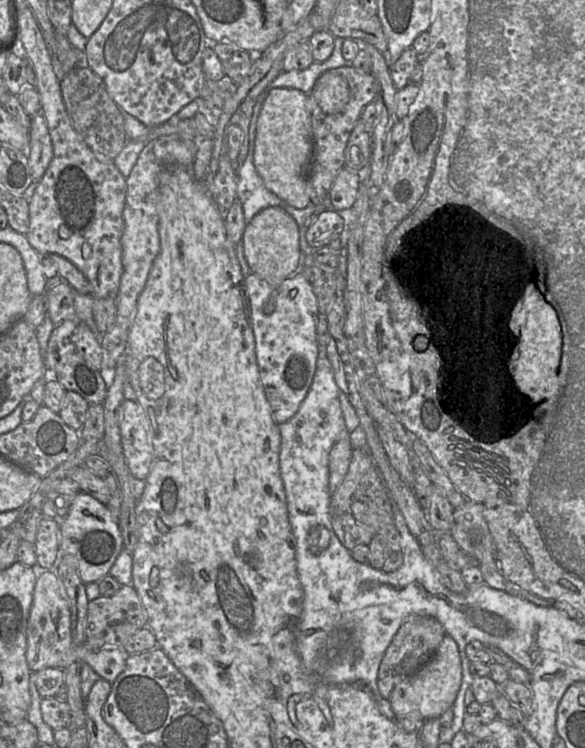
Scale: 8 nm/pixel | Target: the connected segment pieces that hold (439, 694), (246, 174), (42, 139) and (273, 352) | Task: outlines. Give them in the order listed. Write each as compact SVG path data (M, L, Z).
M446 635L435 655L414 675L398 684L389 702L395 717L419 713L424 719L436 719L452 709L462 684L462 663L457 643Z
M248 151L245 160L240 165L236 165L238 177L236 198L242 203L247 224L261 210L267 207L285 208L285 204L287 204L265 187L255 169L253 152Z
M42 112L31 117L32 121L29 131L30 147L28 148L28 164L33 178L33 184L37 184L43 177L51 162L53 146L47 122Z
M299 271L285 279L277 288L274 310L270 314L262 311L264 303L270 298L272 288L254 273L244 277L243 288L248 299L250 322L255 338L255 353L259 369L260 382L269 402L272 415L277 424L288 421L297 412L300 404L308 393L316 370L318 344L316 323L319 314L317 297L311 284Z

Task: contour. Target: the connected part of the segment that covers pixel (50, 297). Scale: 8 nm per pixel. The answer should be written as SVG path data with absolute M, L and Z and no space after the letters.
M66 281L44 293L45 308L54 325L65 320L77 320L74 306L74 291Z

